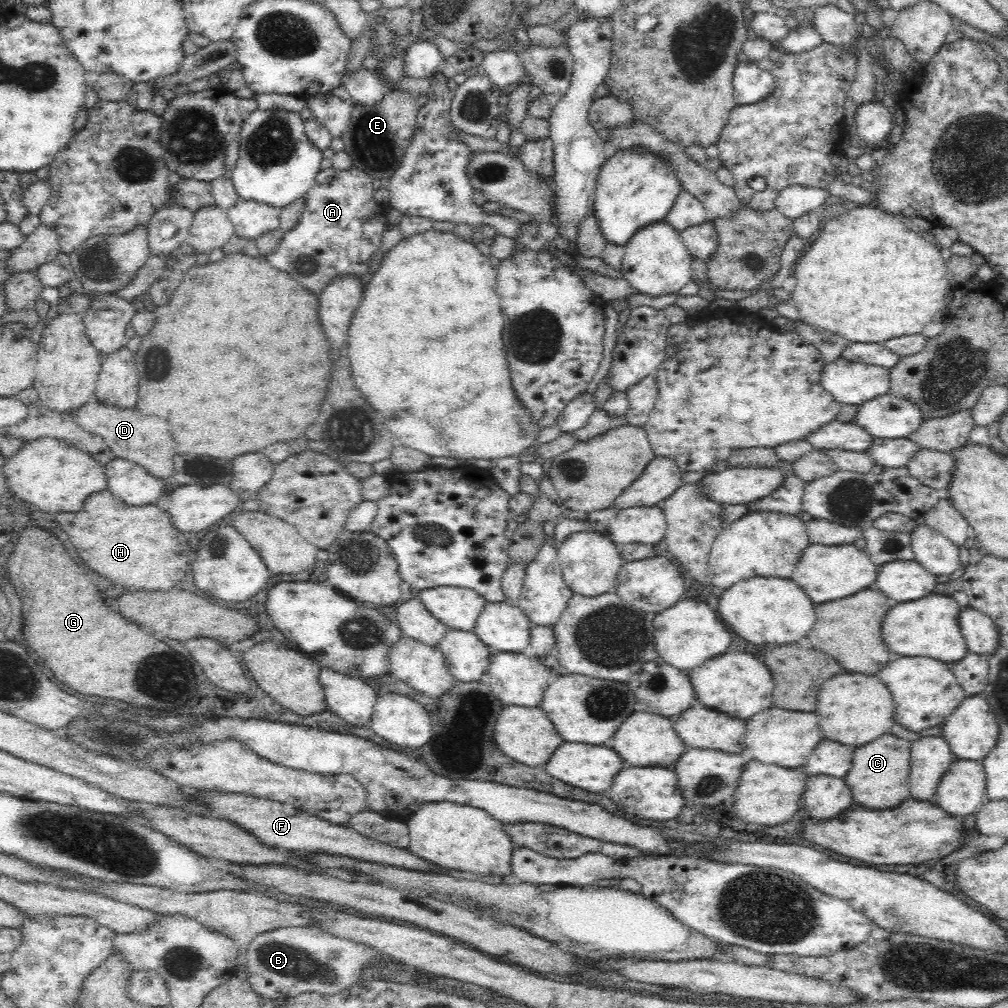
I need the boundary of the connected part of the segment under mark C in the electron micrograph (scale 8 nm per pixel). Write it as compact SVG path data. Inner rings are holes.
M890 733L880 736L874 742L854 748L852 768L844 776L844 782L852 790L852 800L868 810L886 810L898 806L902 801L911 798L908 774L910 772L911 741L898 738Z

